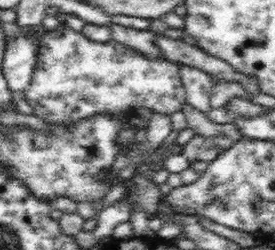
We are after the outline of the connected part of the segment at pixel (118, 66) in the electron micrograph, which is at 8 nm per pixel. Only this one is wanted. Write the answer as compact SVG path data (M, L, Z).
M66 24L42 34L30 85L21 95L34 109L34 116L46 123L65 125L95 115L119 117L120 113L139 108L169 116L182 112L186 104L177 62L166 58L148 58L113 40L108 43L90 41L83 33L73 31Z

